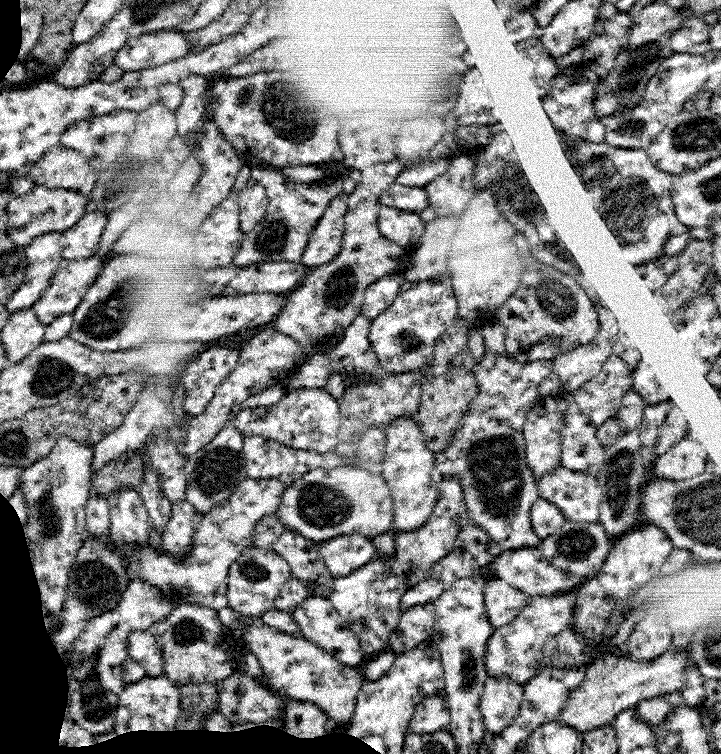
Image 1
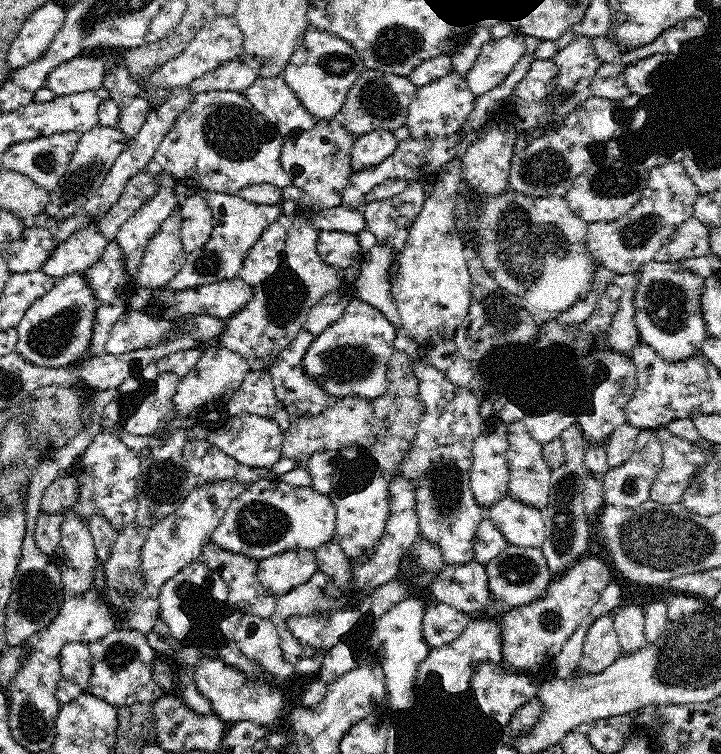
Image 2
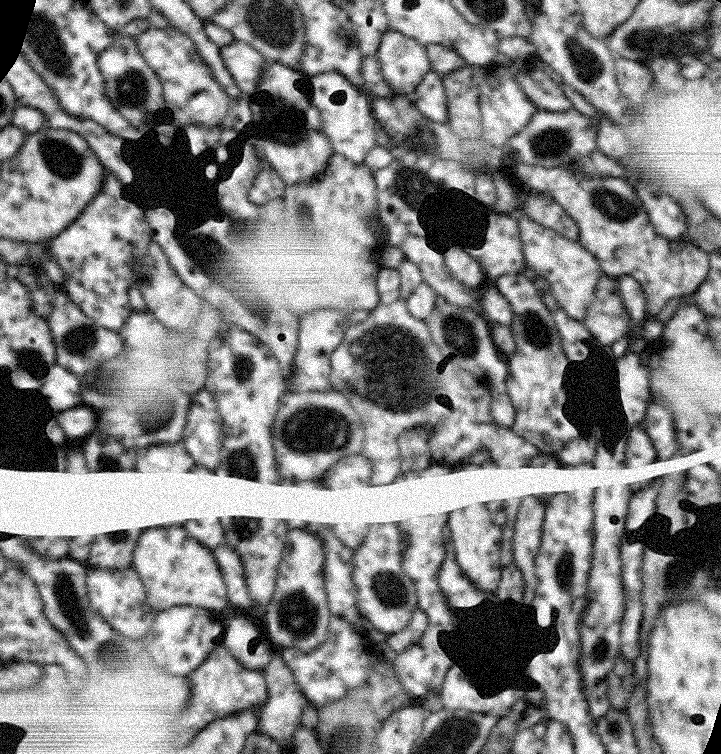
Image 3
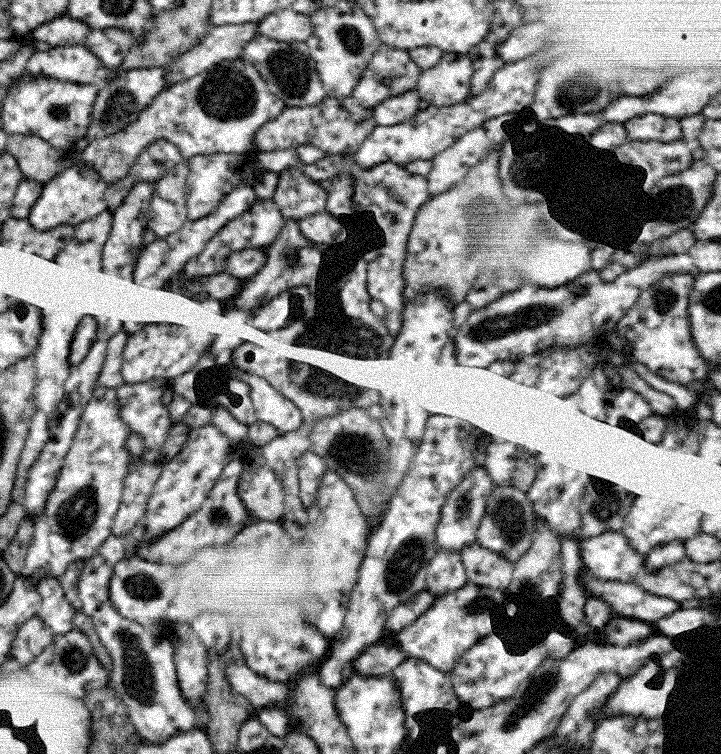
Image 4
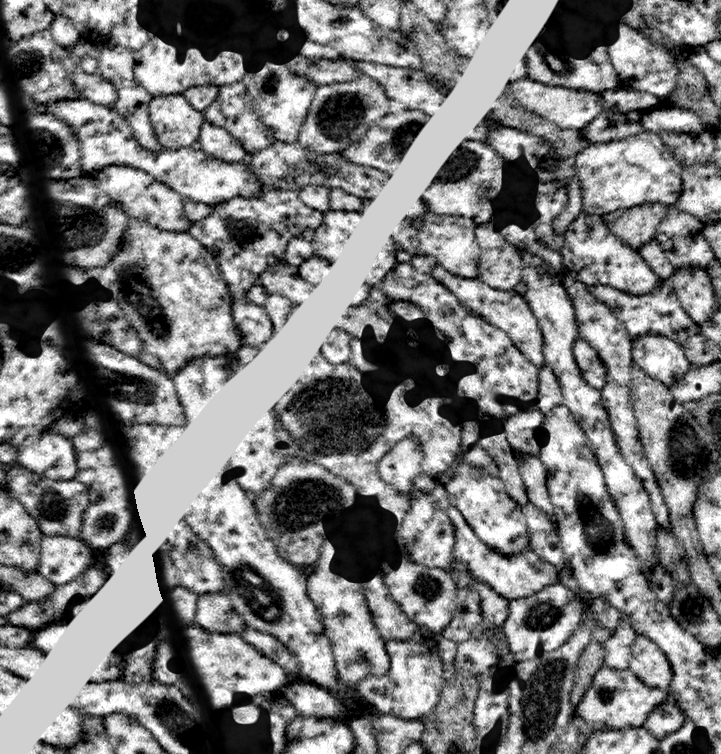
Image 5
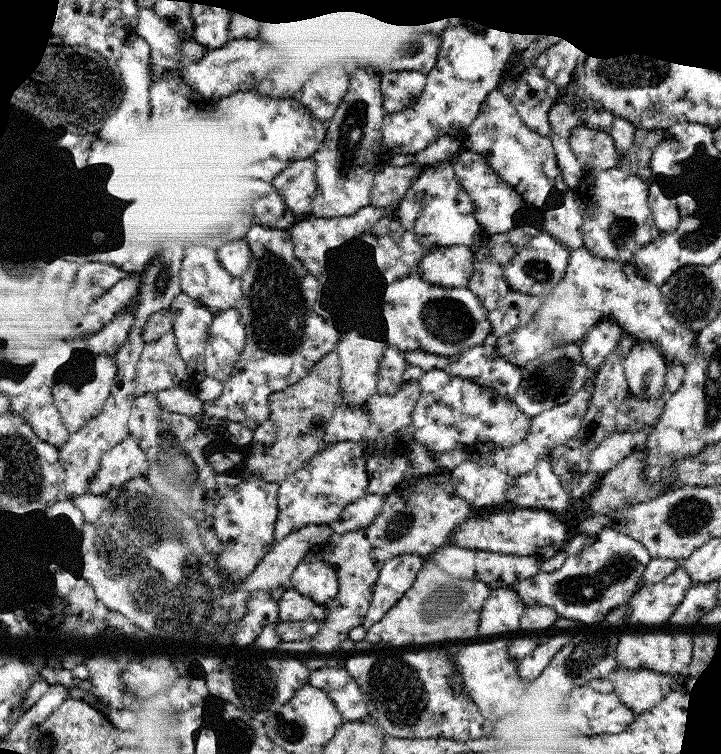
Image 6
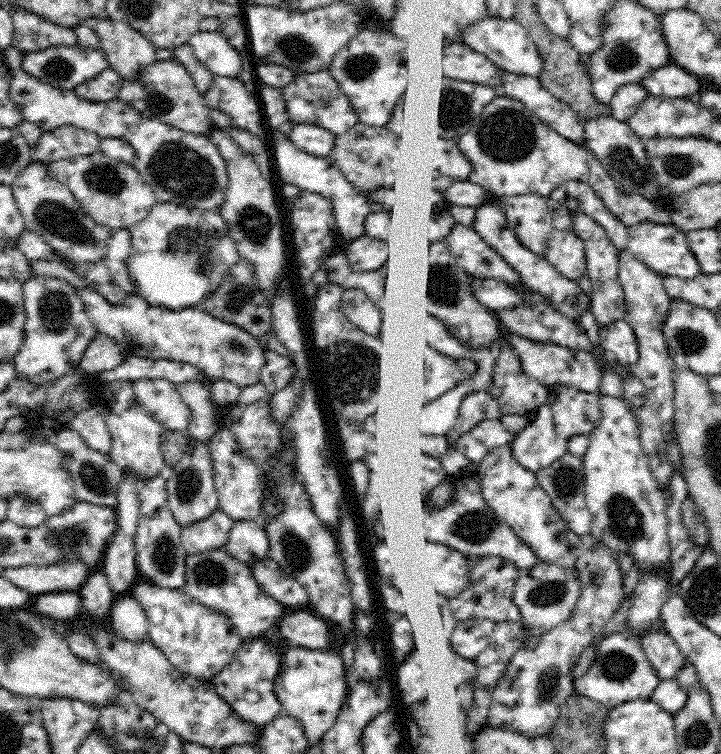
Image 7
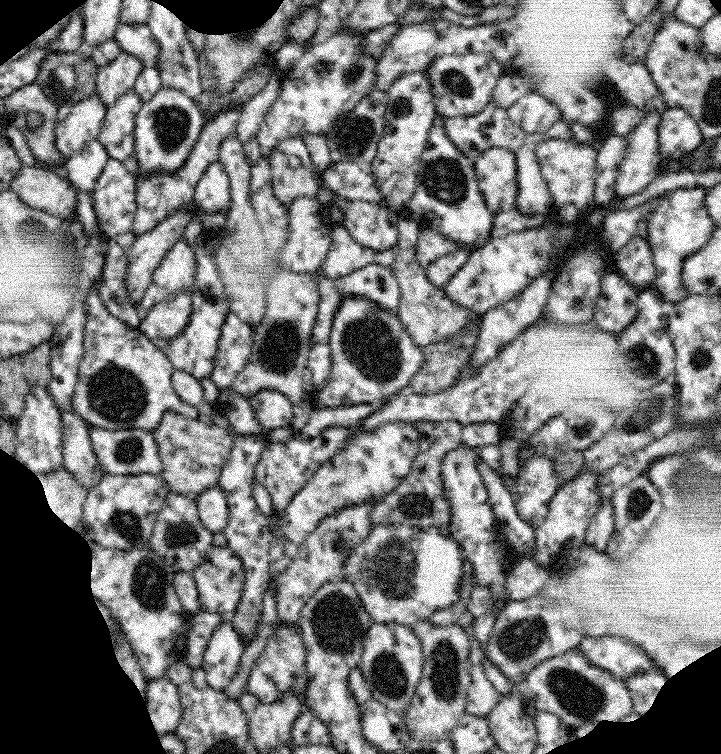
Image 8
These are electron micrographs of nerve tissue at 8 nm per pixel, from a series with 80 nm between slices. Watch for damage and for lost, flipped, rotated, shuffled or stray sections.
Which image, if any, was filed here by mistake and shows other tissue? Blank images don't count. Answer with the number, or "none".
none

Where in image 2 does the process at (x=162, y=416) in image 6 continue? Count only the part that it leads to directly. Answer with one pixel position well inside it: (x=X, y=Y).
(x=495, y=318)

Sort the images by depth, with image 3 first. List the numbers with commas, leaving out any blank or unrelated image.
3, 5, 4, 7, 8, 2, 1, 6

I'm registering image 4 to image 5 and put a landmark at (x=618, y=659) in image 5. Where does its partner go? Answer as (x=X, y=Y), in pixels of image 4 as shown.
(x=56, y=630)

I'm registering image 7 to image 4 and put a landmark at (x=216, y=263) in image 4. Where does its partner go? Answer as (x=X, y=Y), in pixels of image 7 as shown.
(x=517, y=293)

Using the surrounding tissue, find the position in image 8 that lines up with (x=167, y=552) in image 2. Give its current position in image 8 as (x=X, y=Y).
(x=415, y=96)

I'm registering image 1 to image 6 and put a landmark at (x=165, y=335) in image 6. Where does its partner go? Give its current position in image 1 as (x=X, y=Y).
(x=605, y=426)

